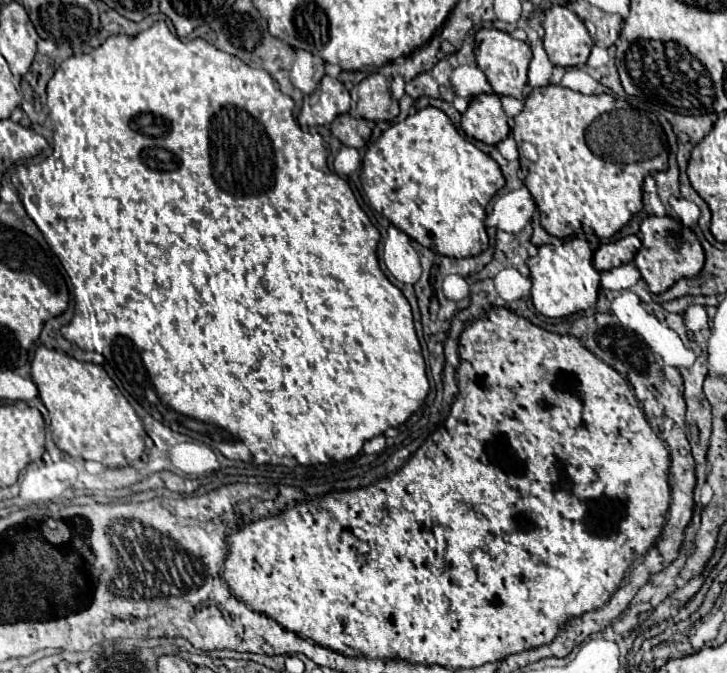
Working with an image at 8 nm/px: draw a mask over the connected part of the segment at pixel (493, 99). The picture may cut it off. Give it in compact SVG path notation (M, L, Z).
M482 93L470 101L462 113L462 129L468 137L496 145L508 137L508 117L500 105L500 97L494 93Z

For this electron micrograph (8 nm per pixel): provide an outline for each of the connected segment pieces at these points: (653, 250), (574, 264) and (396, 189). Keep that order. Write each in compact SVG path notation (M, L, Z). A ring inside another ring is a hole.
M650 215L640 223L640 239L642 239L642 249L638 251L634 263L652 293L662 293L662 291L670 289L678 279L694 277L702 271L704 249L698 241L696 233L692 229L684 227L680 221L676 221L672 217Z
M564 239L558 245L542 245L538 247L538 255L530 257L528 261L530 267L530 279L532 279L532 303L534 307L549 318L562 319L578 313L578 311L588 311L596 305L598 289L600 289L600 271L596 271L593 265L593 251L586 239Z
M424 107L414 115L408 115L404 121L390 125L380 139L368 147L362 161L360 181L370 205L422 247L432 247L432 251L456 259L474 257L488 249L484 227L486 205L504 187L504 175L490 155L482 153L458 133L444 111Z

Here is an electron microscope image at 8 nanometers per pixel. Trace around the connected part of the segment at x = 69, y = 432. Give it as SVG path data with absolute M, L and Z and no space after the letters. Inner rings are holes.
M42 345L34 353L30 375L50 413L52 439L64 453L100 461L106 467L126 467L140 459L146 439L142 421L102 365L76 361L66 353Z

